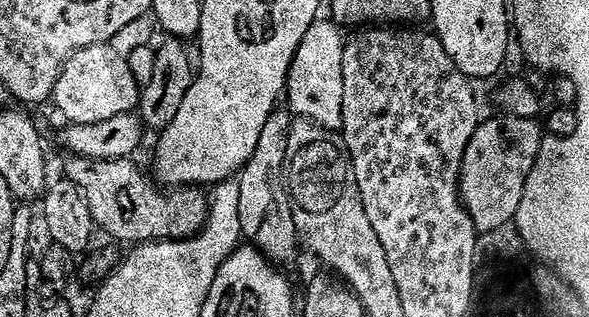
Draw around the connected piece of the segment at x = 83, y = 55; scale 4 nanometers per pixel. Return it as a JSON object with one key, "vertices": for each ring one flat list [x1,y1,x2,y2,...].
{"vertices":[[105,44,79,50,65,64,52,93,52,102,62,117,69,118,69,123,96,124,122,113,133,113,139,107,141,93,141,83,134,80,127,58,120,56,112,45]]}

